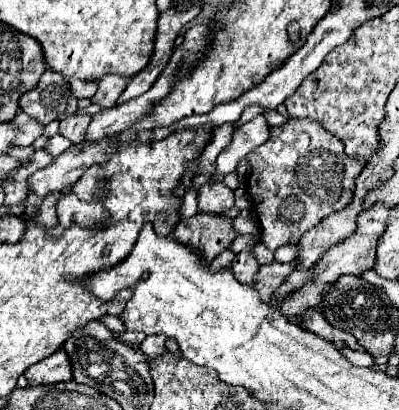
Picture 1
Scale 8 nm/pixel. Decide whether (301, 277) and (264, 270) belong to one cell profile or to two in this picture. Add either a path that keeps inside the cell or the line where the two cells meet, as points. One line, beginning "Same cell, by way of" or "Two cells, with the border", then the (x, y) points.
Two cells, with the border (268, 302), (277, 290), (277, 287), (283, 284), (285, 277), (295, 270)

